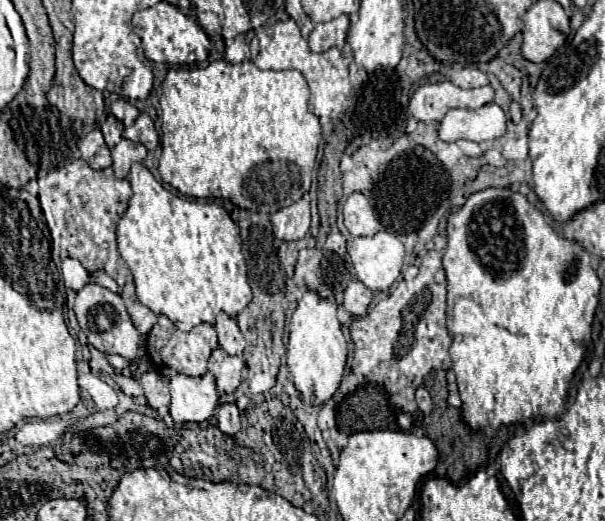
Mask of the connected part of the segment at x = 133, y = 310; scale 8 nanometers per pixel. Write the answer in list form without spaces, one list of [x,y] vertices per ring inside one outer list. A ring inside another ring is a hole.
[[[127,282],[127,284],[123,286],[121,298],[125,300],[125,306],[127,306],[127,312],[129,312],[131,320],[133,320],[133,326],[139,330],[139,334],[141,334],[143,338],[147,338],[149,330],[151,330],[153,324],[157,322],[157,314],[153,314],[147,306],[139,304],[133,282]]]

